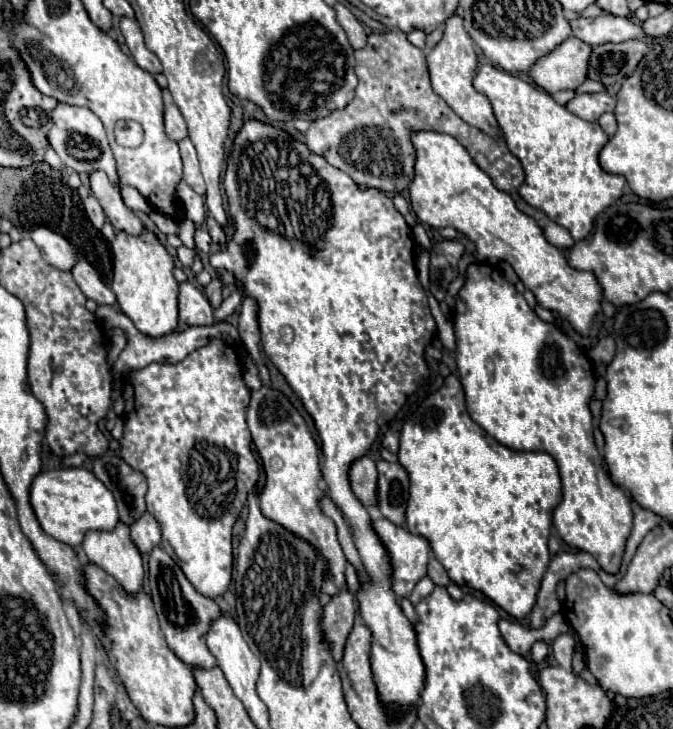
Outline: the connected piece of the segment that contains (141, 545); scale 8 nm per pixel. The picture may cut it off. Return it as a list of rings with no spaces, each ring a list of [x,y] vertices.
[[[143,512],[143,516],[131,524],[131,540],[135,542],[135,546],[141,552],[149,552],[151,548],[155,548],[161,542],[159,524],[155,522],[155,518],[149,512]]]

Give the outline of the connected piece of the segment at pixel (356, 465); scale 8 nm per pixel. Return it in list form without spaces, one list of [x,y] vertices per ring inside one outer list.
[[[361,456],[349,466],[351,490],[363,506],[375,506],[375,480],[377,470],[369,456]]]

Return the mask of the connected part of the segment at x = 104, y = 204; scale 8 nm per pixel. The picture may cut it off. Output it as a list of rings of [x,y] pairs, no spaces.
[[[91,172],[89,174],[89,186],[91,186],[91,194],[99,200],[105,216],[111,220],[111,224],[115,226],[115,230],[123,230],[127,234],[139,234],[143,230],[143,222],[141,218],[131,212],[125,204],[121,194],[117,192],[117,188],[109,182],[105,172]]]

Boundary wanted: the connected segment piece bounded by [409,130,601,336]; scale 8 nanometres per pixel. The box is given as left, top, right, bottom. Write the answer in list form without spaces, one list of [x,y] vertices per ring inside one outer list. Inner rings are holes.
[[[421,130],[411,132],[411,142],[417,158],[415,174],[409,184],[409,200],[417,218],[433,228],[451,226],[469,236],[477,246],[477,260],[481,262],[509,262],[543,308],[557,310],[579,334],[587,336],[601,302],[601,288],[595,276],[591,272],[573,270],[563,252],[545,240],[537,222],[517,210],[507,192],[493,186],[491,178],[453,136]]]

